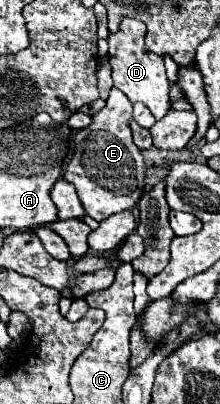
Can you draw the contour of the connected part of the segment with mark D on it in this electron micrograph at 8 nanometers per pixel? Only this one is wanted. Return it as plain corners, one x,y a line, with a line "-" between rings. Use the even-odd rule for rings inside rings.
134,18
122,20
118,32
112,32
108,36
108,46
110,46
108,60
112,66
114,86
118,90
122,90
130,98
130,102
146,104
150,108
150,112
154,114
154,118
160,120
170,110
170,98
168,98
170,82
166,78
162,58
146,48
144,36
146,36
146,24
134,20

